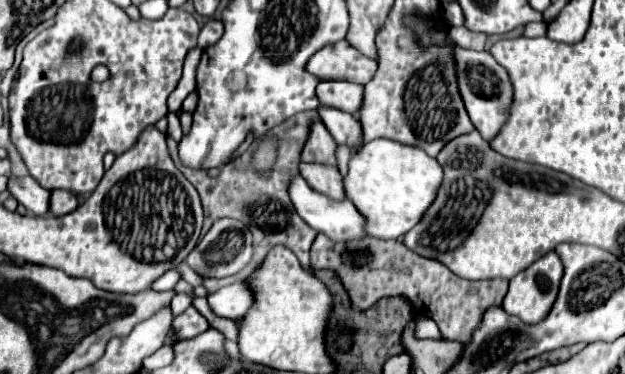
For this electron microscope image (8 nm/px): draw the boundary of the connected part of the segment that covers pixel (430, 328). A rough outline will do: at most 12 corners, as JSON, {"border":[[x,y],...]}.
{"border":[[418,318],[416,336],[442,338],[430,318]]}

